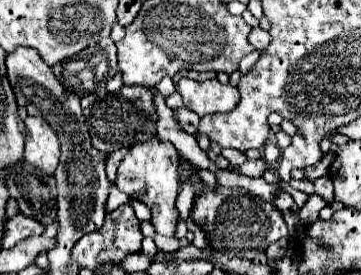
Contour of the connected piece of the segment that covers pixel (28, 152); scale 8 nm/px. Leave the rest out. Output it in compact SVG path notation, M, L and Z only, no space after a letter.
M28 116L24 124L28 128L24 160L32 164L36 170L52 176L60 158L58 136L48 126L48 122L40 116Z

